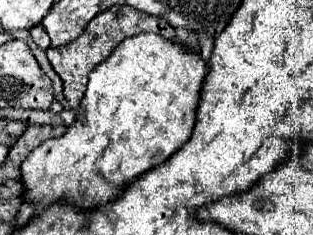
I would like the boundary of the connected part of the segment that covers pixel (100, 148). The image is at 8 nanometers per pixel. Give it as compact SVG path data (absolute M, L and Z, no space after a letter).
M140 33L124 39L108 59L90 71L90 81L80 103L84 117L78 117L62 137L48 139L36 147L26 157L26 163L22 163L22 185L26 187L26 197L36 199L42 207L66 199L84 209L114 199L126 183L164 163L190 139L206 73L208 69L200 53L176 39L164 39L156 33Z

